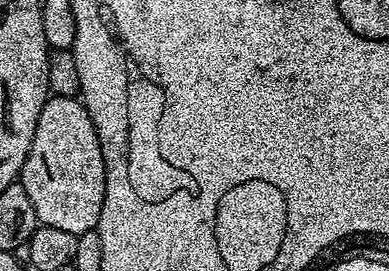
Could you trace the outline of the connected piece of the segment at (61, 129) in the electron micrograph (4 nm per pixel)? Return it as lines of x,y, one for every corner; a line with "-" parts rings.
77,96
47,97
40,111
40,119
36,123
36,135
32,135
28,159
24,159
20,184
24,191
28,191
28,200
32,202
32,211
36,211
39,225
57,227
60,231
72,231
76,234
97,230
100,211
104,207
106,164
102,158
96,127

